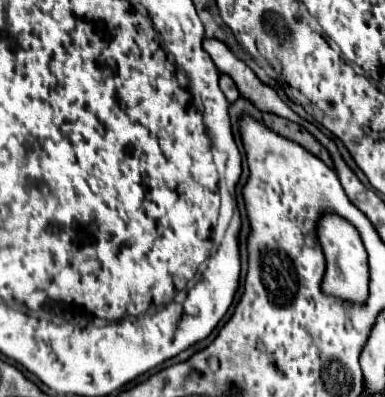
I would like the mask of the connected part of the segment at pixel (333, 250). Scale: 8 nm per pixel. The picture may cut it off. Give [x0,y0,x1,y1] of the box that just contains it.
[319,216,369,302]

